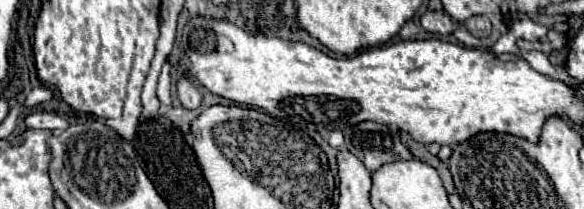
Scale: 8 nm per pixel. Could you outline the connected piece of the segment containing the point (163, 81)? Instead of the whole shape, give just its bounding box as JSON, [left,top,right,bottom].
[158,60,172,106]

